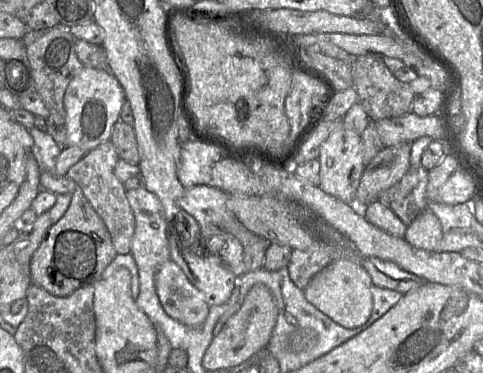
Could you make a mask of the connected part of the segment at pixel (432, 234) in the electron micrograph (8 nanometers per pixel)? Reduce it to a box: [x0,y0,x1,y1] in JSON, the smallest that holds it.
[404,206,443,251]

